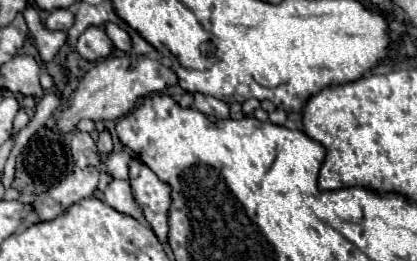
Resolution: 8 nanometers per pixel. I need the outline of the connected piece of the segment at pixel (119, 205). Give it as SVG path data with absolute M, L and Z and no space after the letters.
M117 179L111 181L107 185L107 189L103 191L103 195L105 195L107 205L111 205L115 211L119 211L123 215L129 215L129 217L133 217L137 221L145 221L143 219L143 211L135 201L135 195L131 191L131 183L129 181L117 181Z

